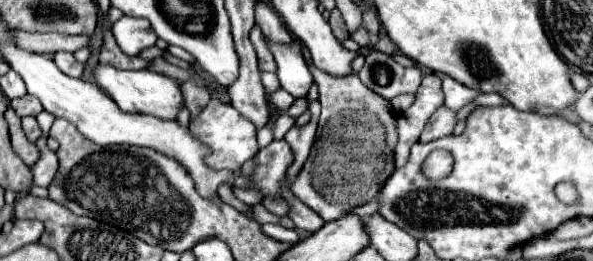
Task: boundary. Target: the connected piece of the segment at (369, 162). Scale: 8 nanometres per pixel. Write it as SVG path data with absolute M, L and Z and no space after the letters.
M309 65L315 83L319 85L319 101L321 101L321 117L317 127L317 137L313 143L313 149L301 169L301 173L295 177L291 191L293 195L303 201L307 207L311 207L317 215L321 215L325 222L334 221L344 217L359 205L369 203L381 187L385 185L387 177L395 171L395 159L393 149L397 145L397 115L391 107L391 103L377 93L373 93L369 87L365 87L357 75L349 75L343 79L335 79L331 75L323 75L323 71L315 69L315 65Z

